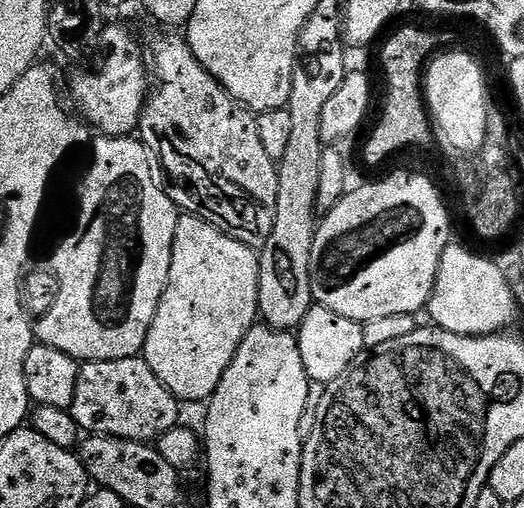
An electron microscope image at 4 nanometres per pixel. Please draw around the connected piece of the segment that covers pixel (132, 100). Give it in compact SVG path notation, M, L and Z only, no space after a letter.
M105 25L98 37L99 44L104 49L104 59L97 70L88 70L73 80L72 98L76 101L79 117L93 131L110 138L122 138L139 127L140 114L150 97L150 70L142 42L126 27Z

